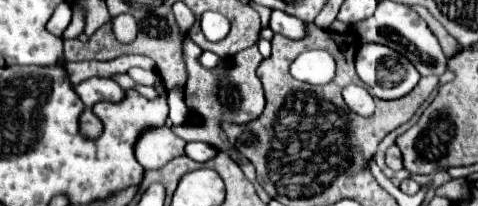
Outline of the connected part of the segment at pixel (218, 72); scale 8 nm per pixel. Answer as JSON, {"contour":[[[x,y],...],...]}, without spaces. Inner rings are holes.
{"contour":[[[186,41],[186,45],[184,45],[184,61],[186,61],[186,67],[188,67],[188,83],[186,83],[186,89],[184,89],[184,99],[186,99],[186,105],[188,105],[190,111],[194,111],[194,113],[204,117],[204,123],[200,123],[200,125],[184,123],[184,125],[172,127],[172,129],[174,129],[174,133],[184,137],[186,141],[206,141],[206,143],[218,147],[220,151],[230,153],[231,157],[242,167],[244,175],[254,185],[256,183],[256,169],[254,169],[254,165],[246,157],[242,157],[238,153],[238,149],[234,149],[228,143],[224,131],[220,131],[220,123],[218,121],[224,119],[224,121],[240,125],[240,123],[248,123],[248,121],[256,119],[264,111],[264,103],[266,103],[264,101],[264,91],[262,91],[260,79],[256,77],[256,67],[262,61],[258,43],[251,46],[250,49],[244,49],[244,51],[236,53],[228,67],[214,67],[214,69],[202,67],[198,63],[198,57],[200,57],[202,52],[203,50],[196,47],[192,41]],[[224,139],[226,139],[226,145],[222,145]]]}

